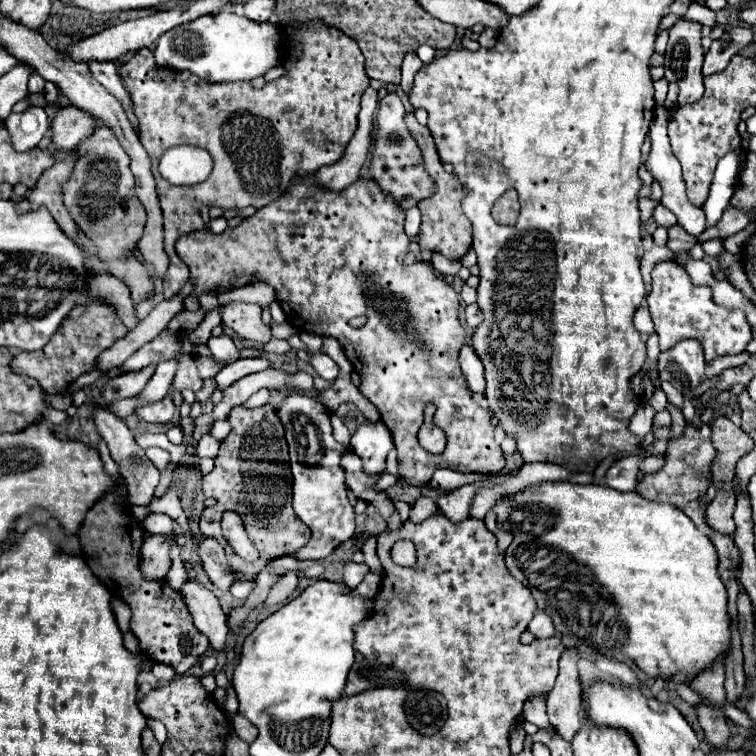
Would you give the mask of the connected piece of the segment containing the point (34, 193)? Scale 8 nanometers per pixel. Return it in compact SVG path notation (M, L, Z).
M77 148L73 152L67 152L65 156L59 156L55 160L55 164L51 168L47 168L47 172L41 174L35 190L29 190L29 194L27 194L27 198L31 200L31 208L45 206L51 212L51 216L57 220L61 230L75 242L77 242L77 238L75 238L77 224L71 220L61 196L63 196L63 184L67 182L67 176L73 172L77 158L79 158Z

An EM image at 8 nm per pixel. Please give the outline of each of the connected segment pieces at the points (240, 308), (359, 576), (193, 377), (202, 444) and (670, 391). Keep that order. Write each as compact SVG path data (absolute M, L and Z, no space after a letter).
M231 302L222 310L222 324L245 340L261 344L271 340L271 328L261 322L261 308L253 304Z
M349 562L345 566L345 574L343 580L349 588L355 588L359 582L363 582L363 578L369 574L369 566L357 566L355 562Z
M191 354L181 356L179 368L177 368L177 374L175 374L175 380L173 380L173 388L177 388L177 390L193 388L193 392L197 392L201 388L201 384L203 384L203 380L199 378L199 374L195 370L193 356Z
M203 436L197 444L197 458L215 458L219 452L219 440L215 440L213 436Z
M661 382L661 388L665 390L667 400L669 400L673 406L677 406L677 408L681 410L681 408L683 408L683 394L681 394L677 388L673 388L669 382Z

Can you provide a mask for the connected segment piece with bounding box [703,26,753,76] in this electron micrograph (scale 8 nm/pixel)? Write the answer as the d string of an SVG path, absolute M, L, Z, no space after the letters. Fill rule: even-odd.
M737 26L727 30L719 40L713 40L705 62L703 62L703 76L721 72L727 68L729 60L741 52L745 46L749 46L753 40L753 30L749 26Z

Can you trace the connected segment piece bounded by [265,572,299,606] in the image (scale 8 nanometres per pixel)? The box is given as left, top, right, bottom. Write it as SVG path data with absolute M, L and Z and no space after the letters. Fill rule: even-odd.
M287 572L285 576L279 576L279 580L271 586L265 604L267 604L267 606L273 606L273 604L283 602L283 600L297 588L297 580L299 580L299 578L297 578L295 572Z

